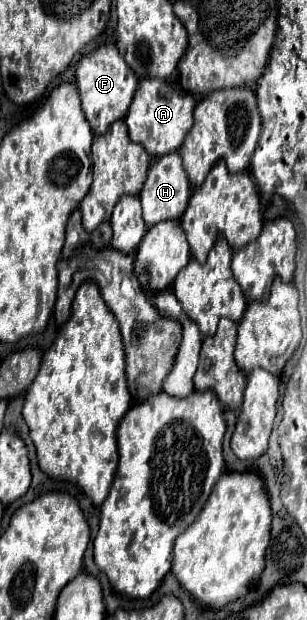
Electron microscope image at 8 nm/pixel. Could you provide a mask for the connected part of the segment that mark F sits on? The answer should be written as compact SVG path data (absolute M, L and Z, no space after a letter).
M103 44L103 46L95 48L93 52L81 56L81 60L77 62L75 80L77 80L85 116L89 120L93 132L97 132L97 134L105 134L105 130L109 128L111 122L125 118L133 92L139 82L137 76L133 76L133 72L129 72L129 66L125 64L125 60L121 60L121 52L115 44Z

